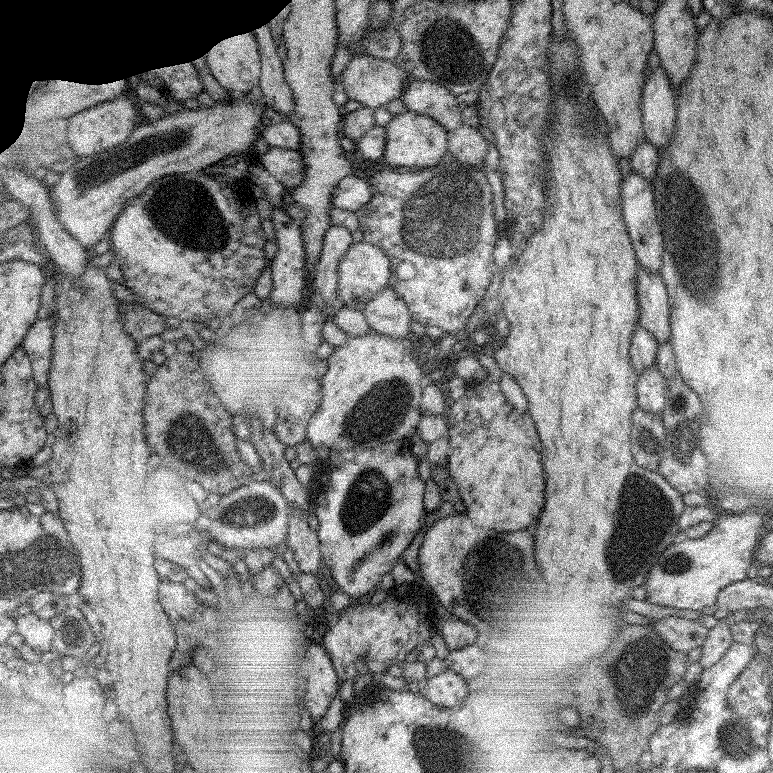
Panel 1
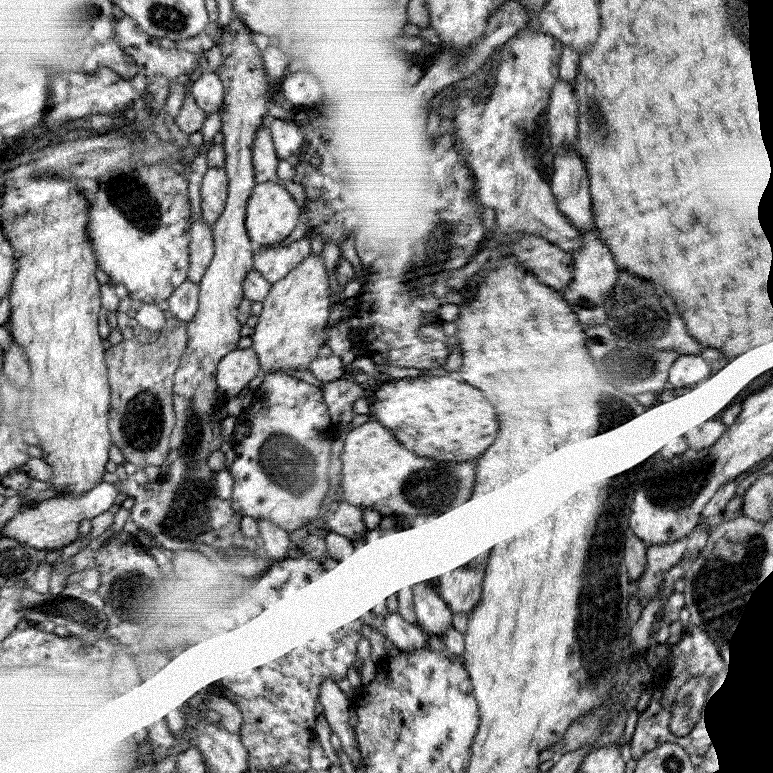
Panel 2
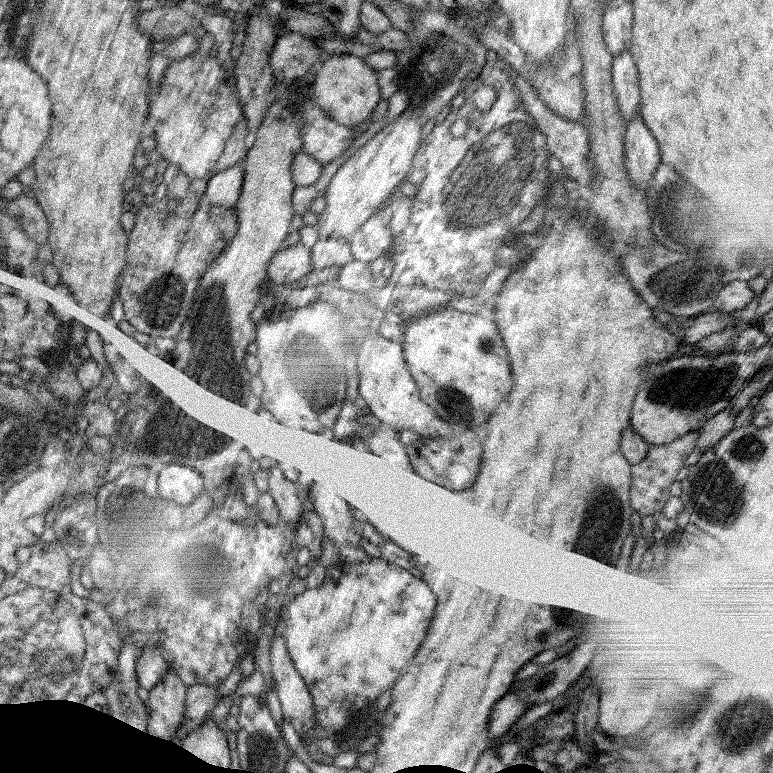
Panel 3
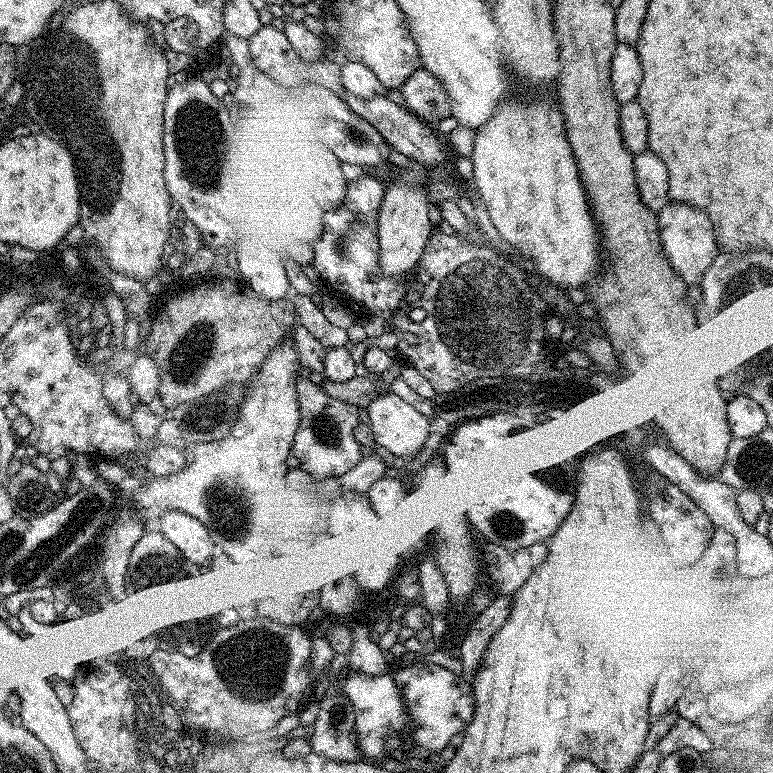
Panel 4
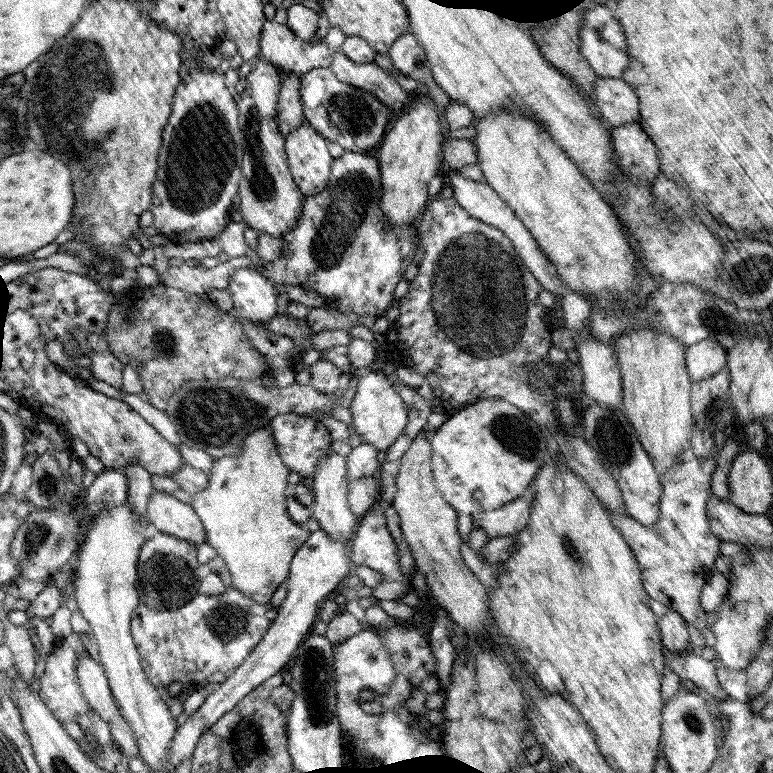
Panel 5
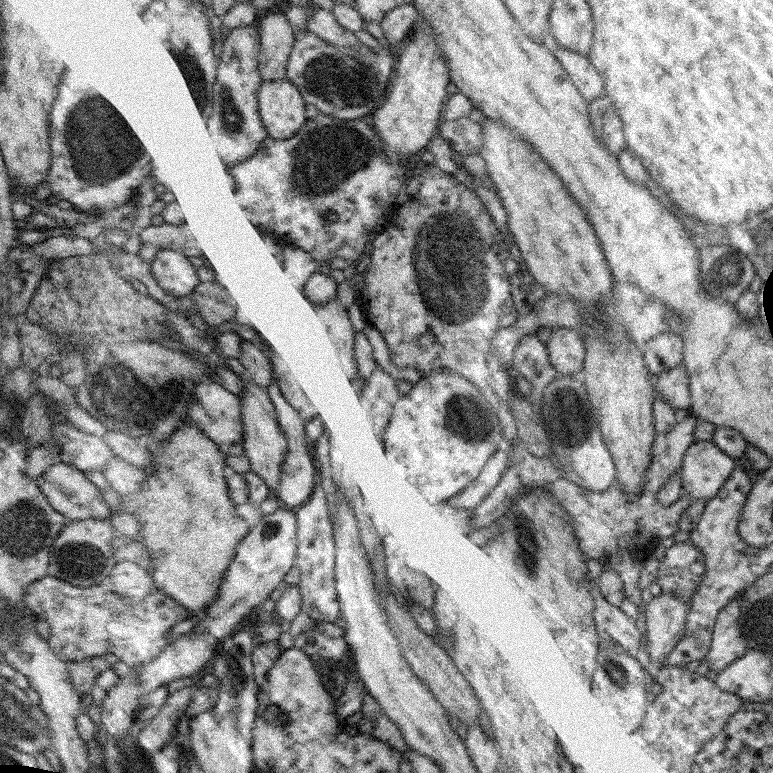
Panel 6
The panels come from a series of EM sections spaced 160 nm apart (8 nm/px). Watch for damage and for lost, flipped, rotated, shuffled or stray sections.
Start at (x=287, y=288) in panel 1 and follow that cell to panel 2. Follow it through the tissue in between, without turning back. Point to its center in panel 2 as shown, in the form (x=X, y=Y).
(x=214, y=191)

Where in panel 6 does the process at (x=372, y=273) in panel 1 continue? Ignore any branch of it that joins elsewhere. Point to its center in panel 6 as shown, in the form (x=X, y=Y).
(x=282, y=109)

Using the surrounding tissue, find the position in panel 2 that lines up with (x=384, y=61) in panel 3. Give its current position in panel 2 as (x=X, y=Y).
(x=295, y=172)

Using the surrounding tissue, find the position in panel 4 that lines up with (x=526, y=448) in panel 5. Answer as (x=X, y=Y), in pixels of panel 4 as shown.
(x=561, y=492)

